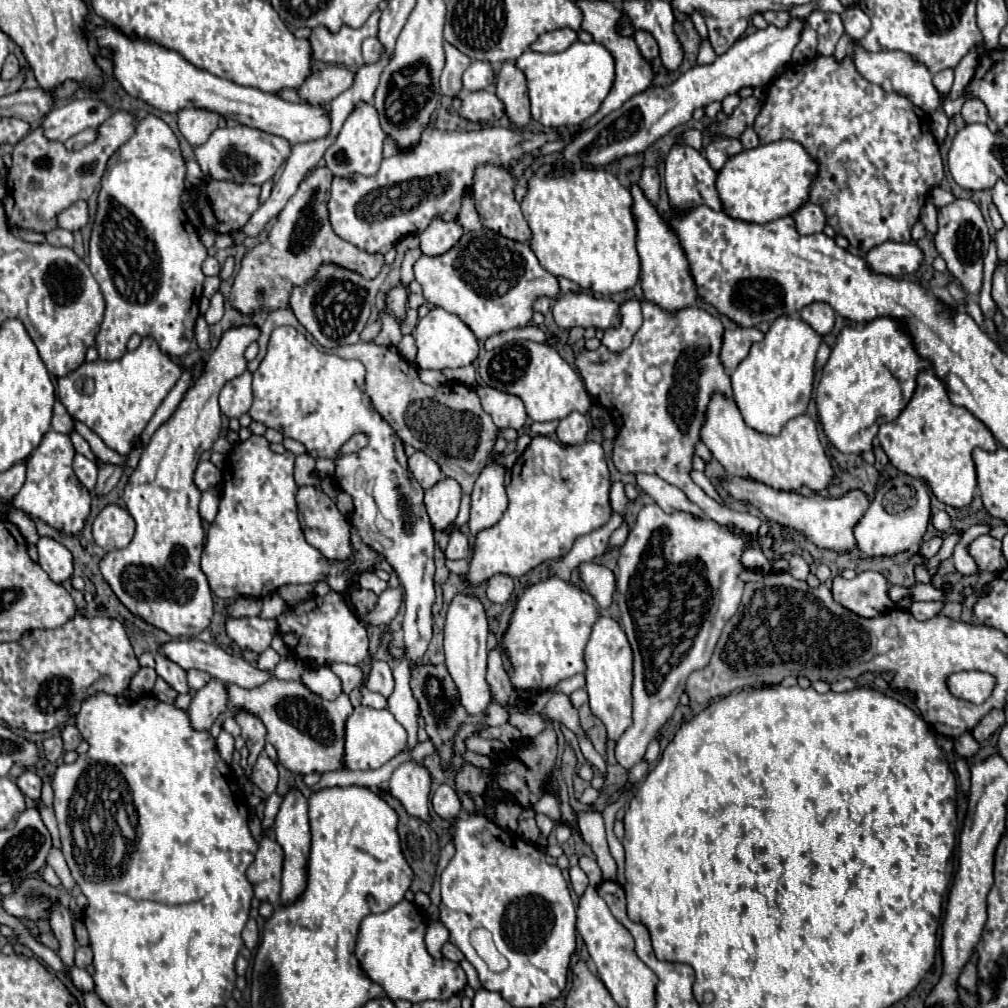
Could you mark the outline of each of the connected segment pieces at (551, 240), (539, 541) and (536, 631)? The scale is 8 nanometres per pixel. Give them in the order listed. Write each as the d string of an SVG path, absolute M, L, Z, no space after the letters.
M581 167L565 177L533 175L521 211L531 229L531 251L541 265L593 293L621 293L639 281L641 265L635 249L631 193L605 169Z
M535 435L511 469L507 511L493 527L477 533L463 581L469 587L479 587L497 573L519 577L543 561L567 555L579 535L609 521L609 489L609 469L599 443L563 445L551 437Z
M549 577L525 589L511 611L507 631L503 633L501 647L509 659L509 681L515 689L547 693L559 681L585 671L583 649L589 641L591 627L599 617L595 599L559 577Z

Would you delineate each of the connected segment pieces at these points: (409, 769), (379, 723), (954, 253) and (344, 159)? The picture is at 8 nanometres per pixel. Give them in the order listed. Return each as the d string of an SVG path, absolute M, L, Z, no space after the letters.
M403 763L395 769L389 781L389 793L397 797L409 815L419 817L423 821L429 821L427 813L427 797L429 797L431 777L429 771L423 765Z
M359 705L353 709L349 719L345 721L345 755L343 767L349 771L357 769L379 769L407 745L407 731L405 727L387 711L387 709L373 709Z
M957 199L951 205L939 209L939 231L935 235L935 247L945 259L949 273L965 287L965 291L979 293L983 279L983 259L989 247L989 231L979 207L971 199Z
M357 103L357 107L351 111L349 119L345 121L341 133L325 151L325 165L337 177L349 177L353 173L375 175L377 167L383 159L383 155L381 155L383 141L385 141L385 133L381 131L381 123L377 119L377 109L371 103Z

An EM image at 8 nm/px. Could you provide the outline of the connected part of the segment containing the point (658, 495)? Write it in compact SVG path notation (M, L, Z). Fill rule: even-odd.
M637 473L637 475L635 475L635 481L637 481L637 485L639 485L645 493L649 493L649 495L657 501L657 505L659 505L665 513L687 511L687 513L693 513L695 517L701 517L701 515L703 515L703 511L701 511L695 503L691 503L681 489L677 489L675 485L663 481L661 477L657 477L657 475L647 475L647 473Z

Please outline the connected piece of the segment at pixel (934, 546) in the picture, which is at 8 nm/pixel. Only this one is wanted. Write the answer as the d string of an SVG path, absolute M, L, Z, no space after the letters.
M931 537L929 541L923 541L923 543L921 543L921 547L919 547L917 553L919 553L921 557L925 557L925 559L931 559L931 557L939 551L941 543L943 543L941 537Z

